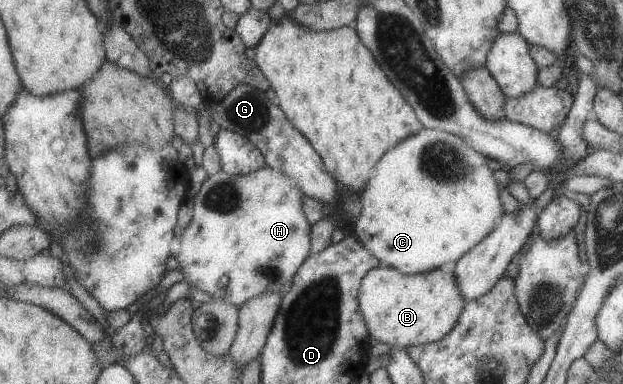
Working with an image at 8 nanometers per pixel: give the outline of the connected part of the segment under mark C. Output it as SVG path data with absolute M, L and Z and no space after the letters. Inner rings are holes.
M423 128L417 135L407 137L405 141L397 143L393 149L389 149L379 160L375 168L375 177L369 179L367 187L360 193L361 213L355 221L355 233L362 244L373 254L379 261L385 261L389 267L398 269L402 274L425 273L425 271L433 271L433 269L441 269L445 263L456 262L469 253L477 243L481 243L487 235L489 235L501 221L501 217L505 215L505 208L502 205L499 191L501 186L494 177L494 171L487 164L487 157L479 151L475 151L473 147L467 145L461 137L453 135L443 130Z

